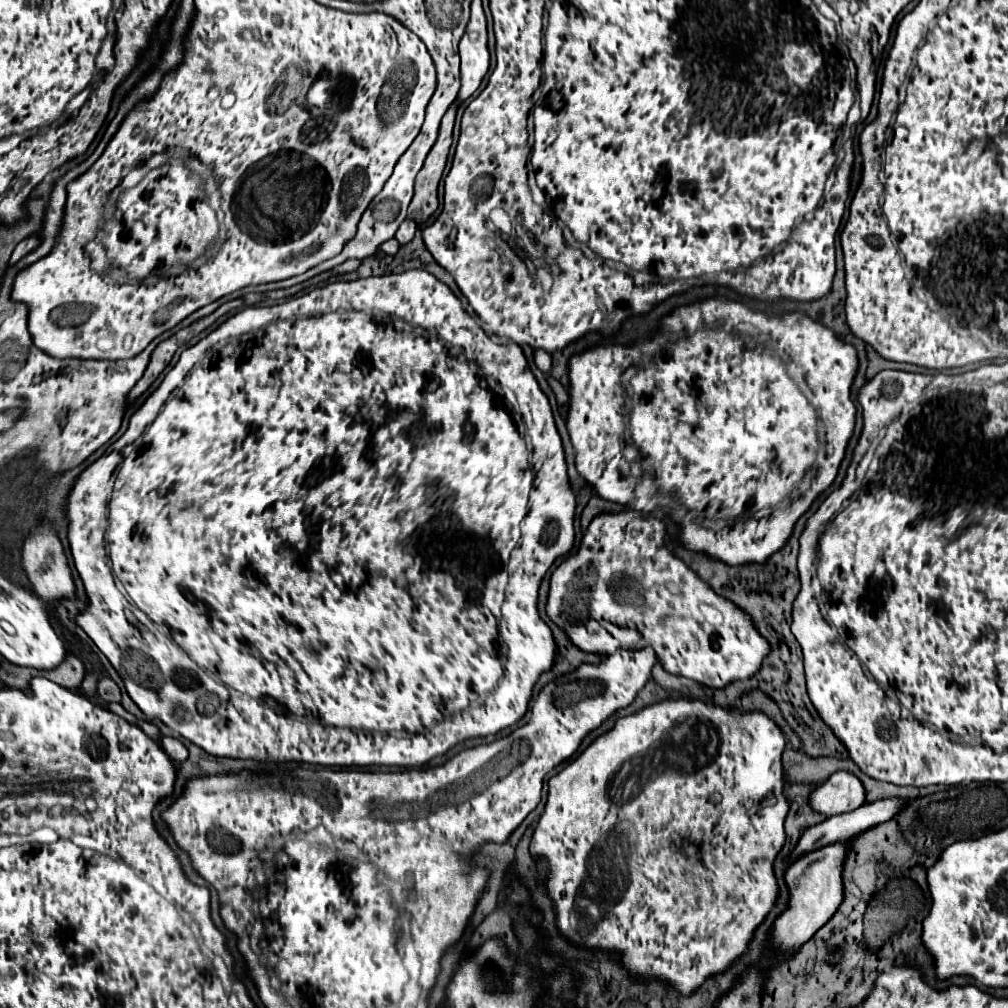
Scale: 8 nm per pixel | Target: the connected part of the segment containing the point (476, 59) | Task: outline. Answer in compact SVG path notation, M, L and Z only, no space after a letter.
M471 5L471 21L459 43L461 55L461 91L457 101L465 103L481 85L489 71L489 51L487 51L487 25L481 5Z

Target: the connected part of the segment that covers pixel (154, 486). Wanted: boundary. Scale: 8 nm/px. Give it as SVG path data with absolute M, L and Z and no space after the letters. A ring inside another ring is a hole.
M421 269L405 271L405 273L399 273L399 275L367 277L367 279L355 279L355 281L337 281L337 283L325 285L321 289L313 289L311 293L305 293L303 297L289 299L289 301L283 301L283 303L273 305L273 307L243 309L241 313L227 319L221 327L217 327L213 333L209 333L197 345L191 346L181 353L179 363L167 373L160 386L131 417L126 432L112 444L106 455L97 459L95 463L91 463L79 475L79 479L75 481L75 487L69 495L67 515L69 515L69 535L67 535L67 539L69 539L69 545L71 545L75 567L81 575L81 581L83 581L87 597L89 597L89 607L85 609L85 613L81 613L77 617L77 623L83 627L83 631L93 639L93 643L99 647L99 651L117 669L119 677L125 683L125 689L127 689L129 697L135 701L135 705L147 717L159 719L161 723L171 727L175 733L179 733L187 741L199 745L201 749L205 749L207 753L217 755L217 757L231 757L231 759L243 759L243 761L249 759L249 761L255 761L255 763L269 763L269 765L311 763L311 765L357 765L357 767L369 767L369 765L421 767L421 765L429 763L431 759L435 759L439 755L445 755L451 747L455 747L461 741L495 735L501 729L517 723L527 711L527 705L533 697L533 687L535 687L537 679L541 677L541 673L549 671L553 667L553 661L555 661L555 643L553 643L553 637L551 637L551 629L537 615L537 589L539 589L539 583L541 583L543 575L553 565L553 561L557 557L569 553L569 549L573 545L573 539L575 539L575 531L573 531L575 493L573 493L571 483L569 483L563 443L561 443L559 431L555 427L551 403L549 403L547 395L541 391L535 375L531 373L523 349L515 343L495 345L483 333L483 329L475 323L475 319L463 309L461 301L455 297L455 293L445 283L441 283L437 277L433 277L431 273L421 271ZM315 563L317 563L321 573L315 573ZM501 601L505 603L505 611L503 611ZM143 617L147 617L153 625L141 623ZM203 667L209 669L211 673L221 673L221 675L213 675L213 677L219 677L225 687L221 687L221 683L217 683L213 689L209 687L201 695L203 699L199 703L195 701L189 707L181 707L181 713L179 713L177 675L209 675Z

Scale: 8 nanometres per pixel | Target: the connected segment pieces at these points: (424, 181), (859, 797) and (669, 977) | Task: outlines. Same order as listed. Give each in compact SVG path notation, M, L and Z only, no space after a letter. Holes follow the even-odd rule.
M457 103L449 107L449 113L445 113L445 121L441 121L441 137L437 137L437 145L433 145L429 157L425 159L425 165L415 181L415 195L409 205L409 217L415 223L425 223L437 209L437 187L443 175L443 169L447 165L449 149L453 143L453 121L455 121Z
M837 771L825 783L811 791L809 803L813 811L825 813L827 817L841 815L855 811L865 803L865 789L855 775Z
M684 697L665 699L629 717L617 719L611 731L599 735L577 759L573 759L561 773L549 779L549 799L545 805L545 813L541 815L531 839L533 857L541 855L549 863L547 889L555 903L557 927L561 929L561 933L583 947L621 951L621 961L631 975L669 981L681 995L693 993L705 983L709 975L725 971L733 963L733 959L747 951L753 931L771 911L777 897L773 861L785 843L783 821L789 811L787 799L783 795L783 749L783 733L765 713L753 711L733 715L729 709L721 709L711 703L689 701ZM713 795L719 795L721 799L711 803Z

